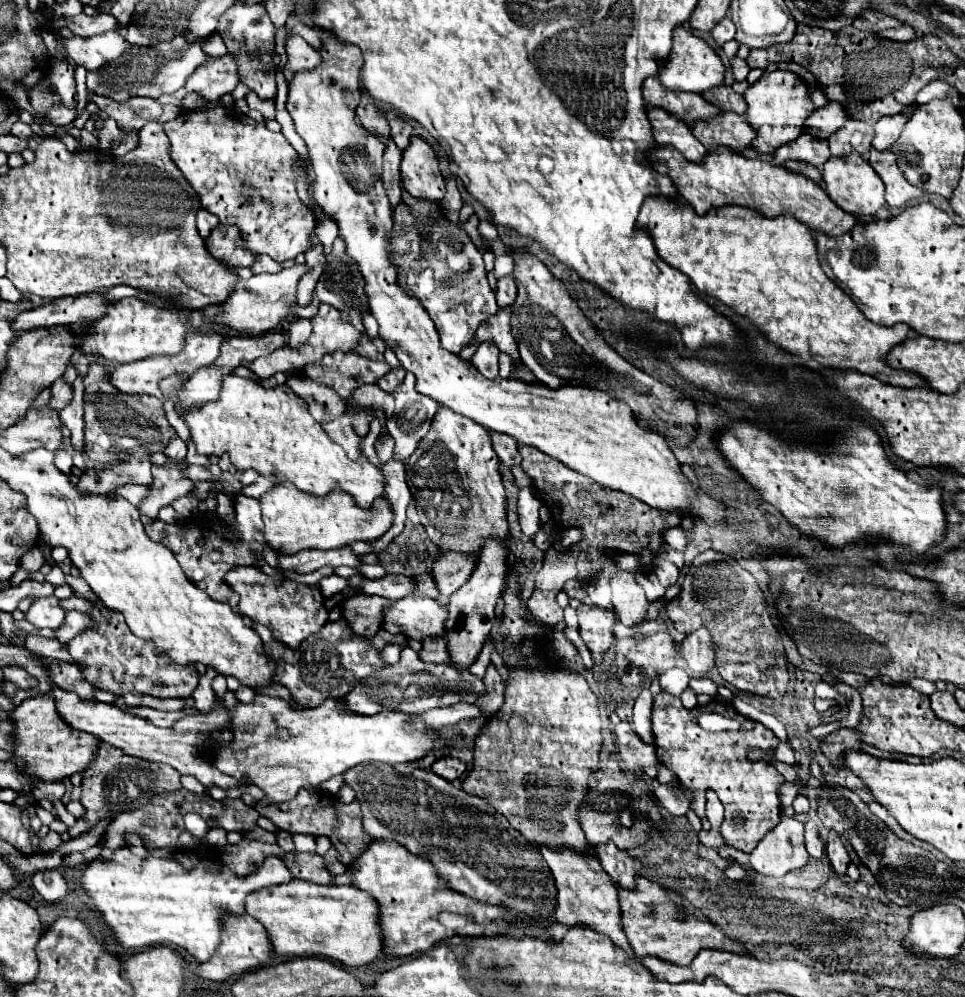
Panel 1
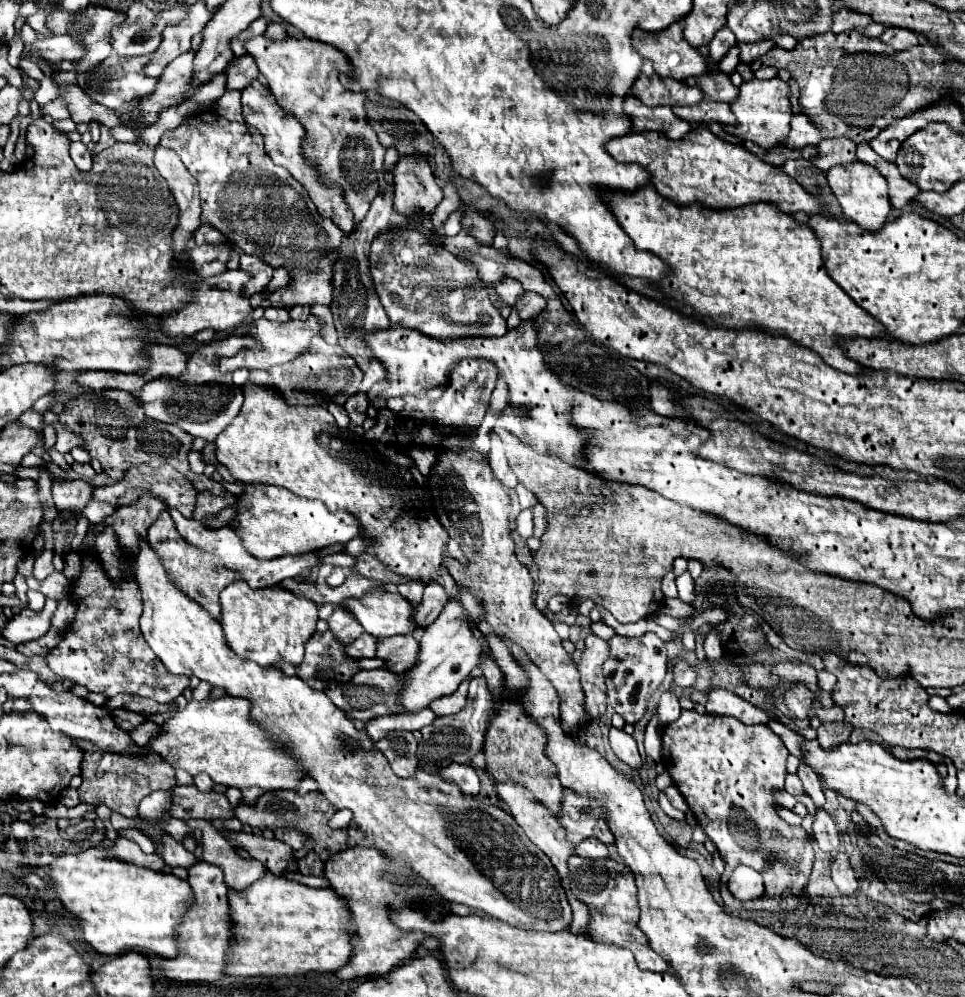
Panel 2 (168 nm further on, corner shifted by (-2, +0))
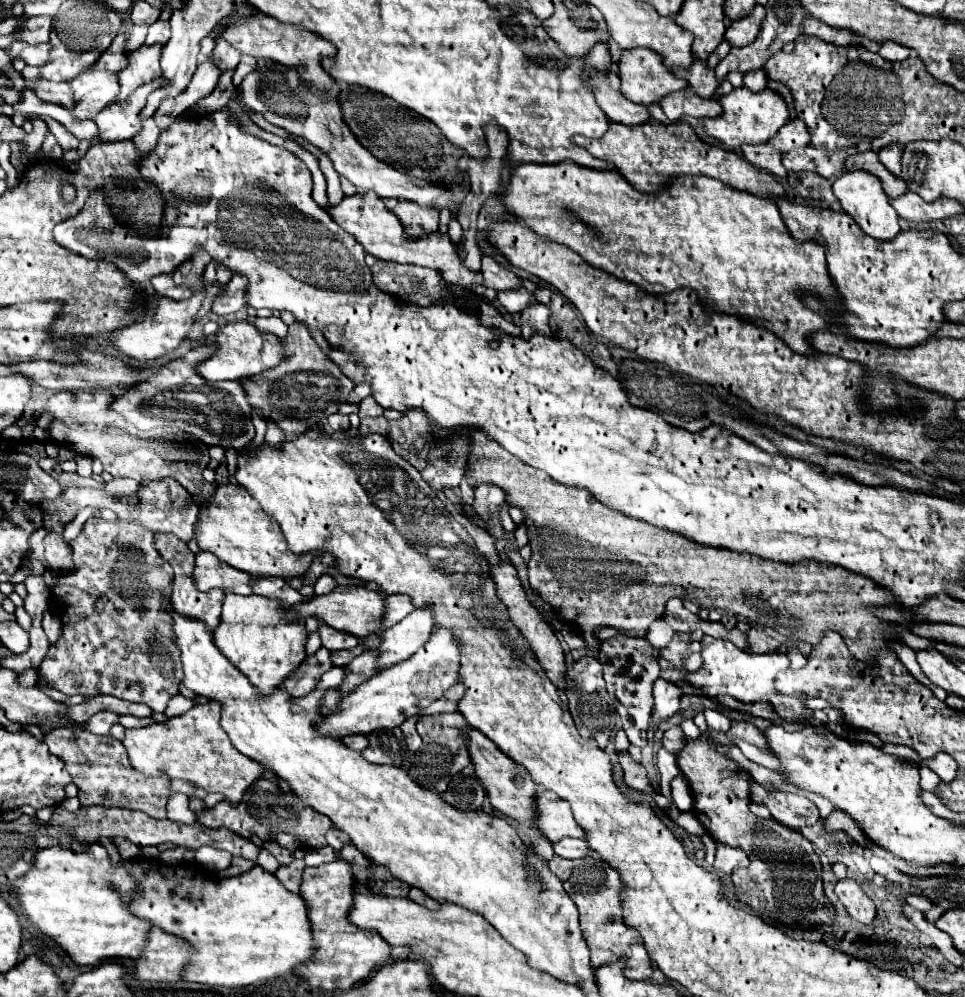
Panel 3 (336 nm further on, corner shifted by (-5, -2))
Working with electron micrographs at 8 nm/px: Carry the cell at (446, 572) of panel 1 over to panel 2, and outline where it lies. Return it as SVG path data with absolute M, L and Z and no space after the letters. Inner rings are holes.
M435 581L427 583L425 593L423 593L423 601L417 605L417 611L415 611L415 621L421 627L427 627L429 623L433 623L439 617L439 613L443 611L447 601L449 601L449 595L447 595L445 587L441 587Z

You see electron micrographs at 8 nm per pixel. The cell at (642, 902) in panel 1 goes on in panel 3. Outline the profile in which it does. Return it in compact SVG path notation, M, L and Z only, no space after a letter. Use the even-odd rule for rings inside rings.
M554 855L550 861L546 861L548 869L552 869L554 875L560 877L564 889L568 889L570 899L576 903L580 913L580 929L584 935L584 941L590 949L590 961L592 967L600 967L604 963L614 963L622 957L626 957L624 977L644 981L652 977L650 957L638 937L638 933L624 925L622 921L622 909L620 909L620 875L618 871L610 869L604 861L596 859L562 859Z

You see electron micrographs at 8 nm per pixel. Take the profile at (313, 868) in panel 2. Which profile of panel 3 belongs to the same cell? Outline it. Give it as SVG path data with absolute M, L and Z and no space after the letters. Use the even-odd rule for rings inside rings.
M294 859L290 865L280 865L274 875L280 879L280 883L288 891L298 893L300 883L302 883L302 871L304 871L304 861L302 859Z

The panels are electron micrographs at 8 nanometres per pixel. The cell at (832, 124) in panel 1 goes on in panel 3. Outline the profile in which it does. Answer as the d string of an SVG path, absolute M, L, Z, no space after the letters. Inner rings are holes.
M792 119L788 121L788 125L784 125L784 129L780 129L780 133L776 133L776 137L772 137L772 141L768 141L766 145L774 147L776 151L784 153L790 149L798 149L798 147L808 147L810 145L810 133L806 129L806 125L800 119Z

